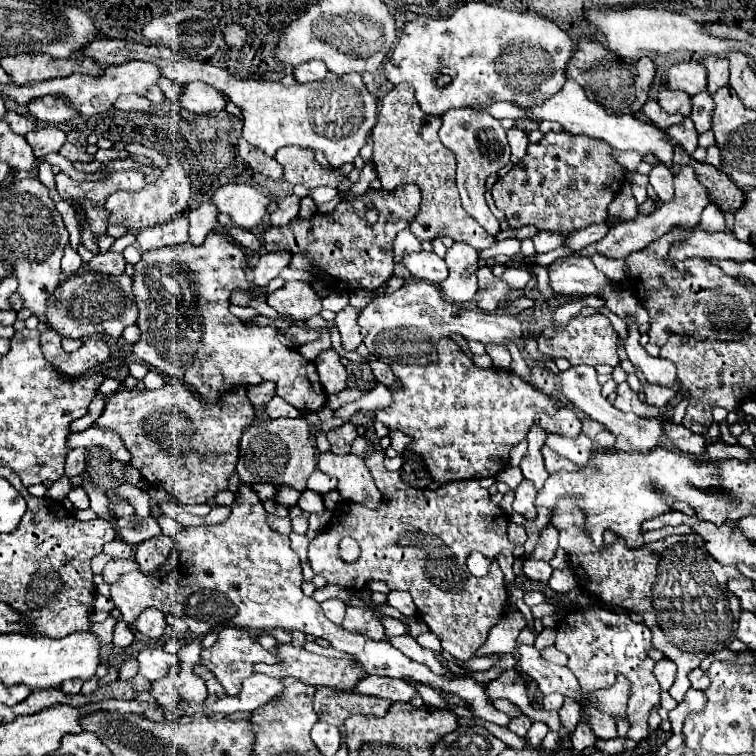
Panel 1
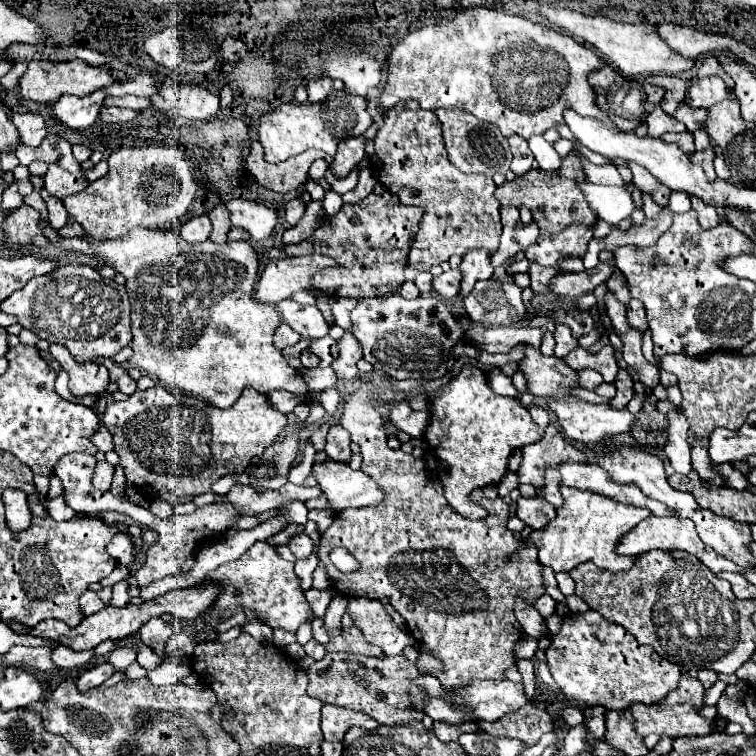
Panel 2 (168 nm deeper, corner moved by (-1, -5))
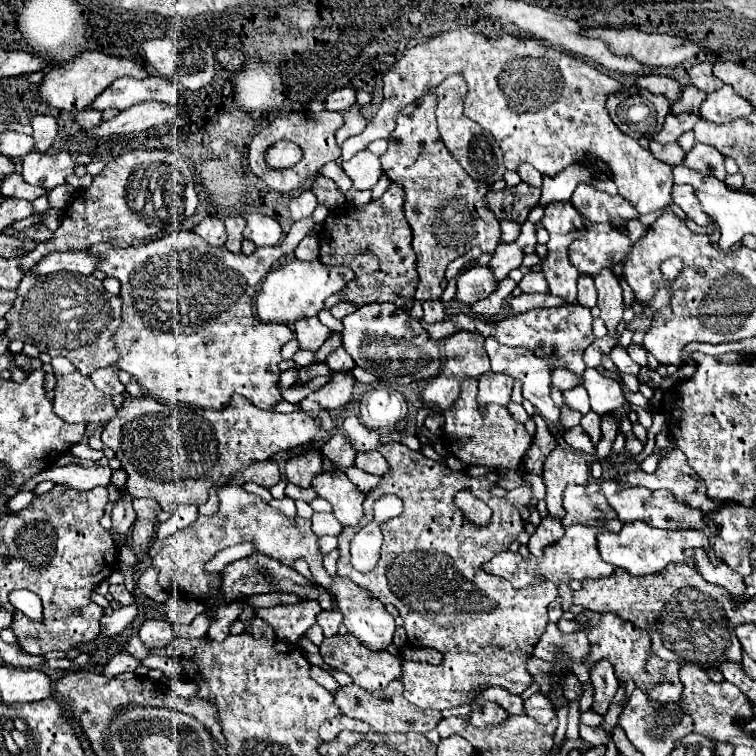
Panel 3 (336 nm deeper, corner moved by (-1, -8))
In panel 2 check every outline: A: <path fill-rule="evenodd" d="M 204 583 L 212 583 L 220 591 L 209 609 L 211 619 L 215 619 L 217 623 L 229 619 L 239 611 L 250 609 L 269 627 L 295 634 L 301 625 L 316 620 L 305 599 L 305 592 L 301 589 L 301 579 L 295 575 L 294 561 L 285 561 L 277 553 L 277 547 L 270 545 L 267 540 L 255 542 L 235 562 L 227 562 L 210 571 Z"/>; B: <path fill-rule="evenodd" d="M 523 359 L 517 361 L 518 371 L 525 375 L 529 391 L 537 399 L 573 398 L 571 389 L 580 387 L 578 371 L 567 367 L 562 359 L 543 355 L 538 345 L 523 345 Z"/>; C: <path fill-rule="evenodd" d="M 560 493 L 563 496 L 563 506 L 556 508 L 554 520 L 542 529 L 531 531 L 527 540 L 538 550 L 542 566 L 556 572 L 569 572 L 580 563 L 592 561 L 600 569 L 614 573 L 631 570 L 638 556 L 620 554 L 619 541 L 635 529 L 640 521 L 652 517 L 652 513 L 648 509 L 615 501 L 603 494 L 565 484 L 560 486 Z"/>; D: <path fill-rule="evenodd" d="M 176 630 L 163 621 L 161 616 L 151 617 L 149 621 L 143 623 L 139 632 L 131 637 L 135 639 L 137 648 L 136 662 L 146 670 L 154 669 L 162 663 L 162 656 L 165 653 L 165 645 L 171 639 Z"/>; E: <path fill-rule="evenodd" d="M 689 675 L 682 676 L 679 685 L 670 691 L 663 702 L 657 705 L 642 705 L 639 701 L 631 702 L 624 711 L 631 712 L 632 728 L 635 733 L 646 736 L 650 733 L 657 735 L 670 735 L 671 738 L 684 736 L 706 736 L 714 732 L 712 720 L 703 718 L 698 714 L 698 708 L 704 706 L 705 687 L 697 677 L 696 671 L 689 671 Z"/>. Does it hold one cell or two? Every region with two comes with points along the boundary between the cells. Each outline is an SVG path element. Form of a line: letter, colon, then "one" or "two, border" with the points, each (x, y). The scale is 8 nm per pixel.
A: one
B: one
C: one
D: two, border (138, 632), (140, 638), (156, 654), (161, 656)
E: one

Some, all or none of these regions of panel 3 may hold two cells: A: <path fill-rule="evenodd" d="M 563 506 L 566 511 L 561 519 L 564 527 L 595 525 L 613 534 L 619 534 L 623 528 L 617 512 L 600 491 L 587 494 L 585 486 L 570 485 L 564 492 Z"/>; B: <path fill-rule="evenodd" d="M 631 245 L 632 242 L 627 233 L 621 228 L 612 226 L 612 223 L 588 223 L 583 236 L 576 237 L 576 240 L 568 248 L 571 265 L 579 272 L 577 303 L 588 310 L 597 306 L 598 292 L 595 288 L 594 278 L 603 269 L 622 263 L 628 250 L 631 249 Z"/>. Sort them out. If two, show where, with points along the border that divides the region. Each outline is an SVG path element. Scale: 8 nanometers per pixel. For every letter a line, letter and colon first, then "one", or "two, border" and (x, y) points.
A: one
B: one

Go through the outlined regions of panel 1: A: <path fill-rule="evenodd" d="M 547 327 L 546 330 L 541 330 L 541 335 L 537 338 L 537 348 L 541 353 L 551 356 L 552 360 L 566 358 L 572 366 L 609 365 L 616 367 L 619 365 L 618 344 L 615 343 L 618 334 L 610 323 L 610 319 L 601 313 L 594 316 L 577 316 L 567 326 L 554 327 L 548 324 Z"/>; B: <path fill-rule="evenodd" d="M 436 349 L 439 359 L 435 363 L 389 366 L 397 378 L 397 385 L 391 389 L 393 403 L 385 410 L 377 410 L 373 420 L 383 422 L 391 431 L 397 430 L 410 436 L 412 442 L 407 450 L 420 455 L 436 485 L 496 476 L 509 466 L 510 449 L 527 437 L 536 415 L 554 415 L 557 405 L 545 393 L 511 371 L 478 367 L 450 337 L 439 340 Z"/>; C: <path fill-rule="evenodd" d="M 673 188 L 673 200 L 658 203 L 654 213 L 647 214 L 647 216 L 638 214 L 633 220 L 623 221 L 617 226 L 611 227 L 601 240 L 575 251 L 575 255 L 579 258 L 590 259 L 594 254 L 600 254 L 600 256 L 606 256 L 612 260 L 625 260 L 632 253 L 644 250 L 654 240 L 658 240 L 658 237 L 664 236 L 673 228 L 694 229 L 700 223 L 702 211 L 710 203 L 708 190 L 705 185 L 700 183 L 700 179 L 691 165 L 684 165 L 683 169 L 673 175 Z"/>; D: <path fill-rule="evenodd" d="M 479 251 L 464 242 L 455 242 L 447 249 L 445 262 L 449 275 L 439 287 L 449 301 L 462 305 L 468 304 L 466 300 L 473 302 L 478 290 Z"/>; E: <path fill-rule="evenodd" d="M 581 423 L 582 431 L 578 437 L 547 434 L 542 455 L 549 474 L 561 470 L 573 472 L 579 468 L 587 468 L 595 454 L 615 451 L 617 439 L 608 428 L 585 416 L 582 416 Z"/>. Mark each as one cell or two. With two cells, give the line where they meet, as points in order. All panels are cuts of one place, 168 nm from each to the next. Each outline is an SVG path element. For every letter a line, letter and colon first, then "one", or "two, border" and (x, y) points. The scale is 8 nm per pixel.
A: one
B: one
C: one
D: one
E: two, border (545, 445), (547, 444), (569, 459), (578, 468)

